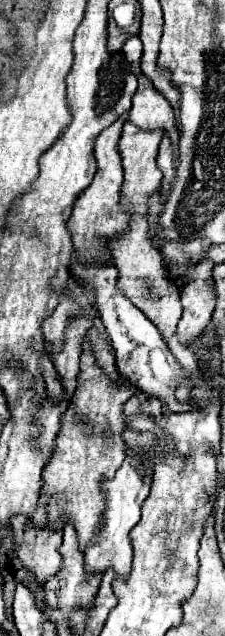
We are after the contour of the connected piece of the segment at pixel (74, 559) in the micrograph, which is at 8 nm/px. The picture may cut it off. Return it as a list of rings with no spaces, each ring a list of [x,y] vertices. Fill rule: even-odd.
[[[66,524],[64,542],[58,552],[62,556],[62,566],[58,574],[48,578],[46,604],[60,608],[64,614],[70,614],[74,606],[90,608],[102,576],[88,576],[84,572],[84,554],[78,548],[78,534],[72,524]]]

